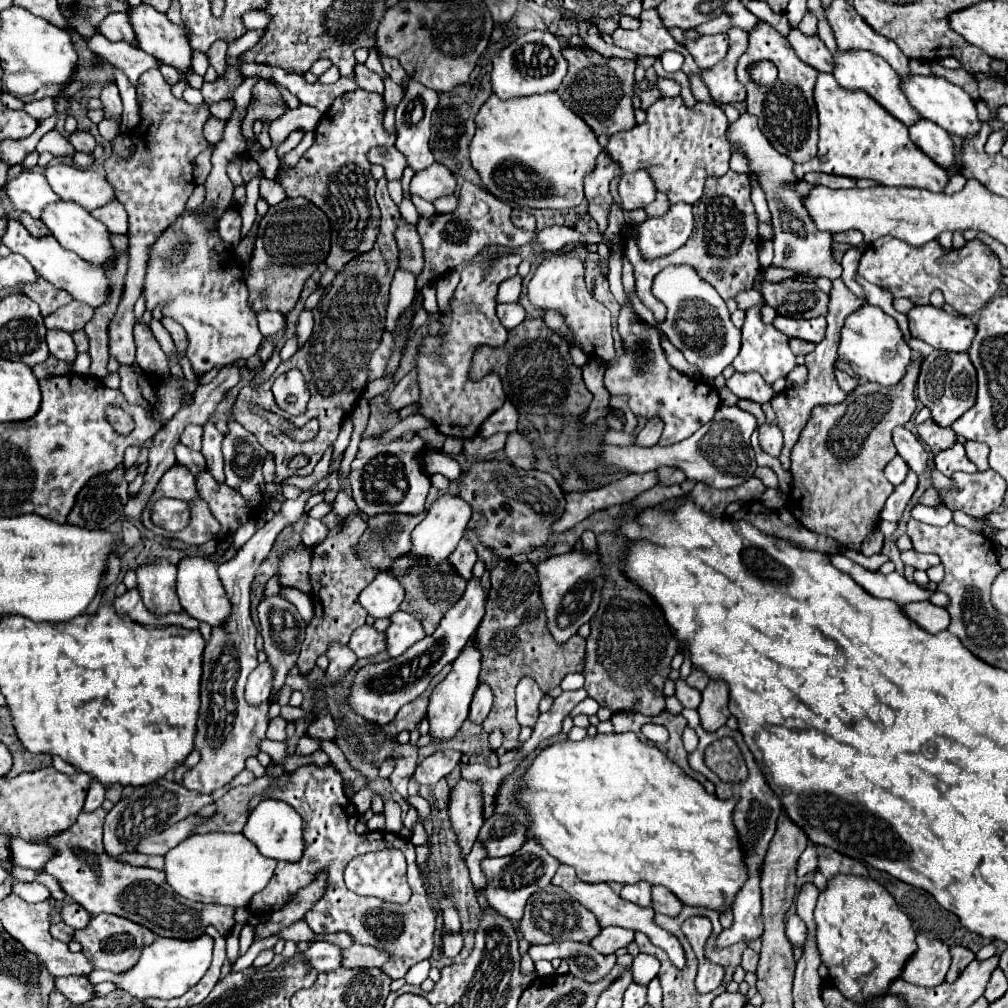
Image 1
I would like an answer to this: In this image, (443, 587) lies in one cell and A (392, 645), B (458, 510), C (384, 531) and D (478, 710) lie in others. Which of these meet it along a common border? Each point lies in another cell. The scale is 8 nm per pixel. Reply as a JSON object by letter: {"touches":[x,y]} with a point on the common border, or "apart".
{"A":{"touches":[416,618]},"B":{"touches":[425,556]},"C":{"touches":[395,558]},"D":"apart"}

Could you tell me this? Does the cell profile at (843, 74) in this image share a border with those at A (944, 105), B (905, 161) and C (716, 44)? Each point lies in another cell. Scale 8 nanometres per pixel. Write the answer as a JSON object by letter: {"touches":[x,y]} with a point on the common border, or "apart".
{"A":{"touches":[907,98]},"B":{"touches":[871,97]},"C":"apart"}

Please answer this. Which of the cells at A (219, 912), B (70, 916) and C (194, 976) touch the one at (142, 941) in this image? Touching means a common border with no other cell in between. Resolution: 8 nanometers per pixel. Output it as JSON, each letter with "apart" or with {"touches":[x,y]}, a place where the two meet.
{"A":{"touches":[128,919]},"B":{"touches":[85,926]},"C":{"touches":[130,967]}}

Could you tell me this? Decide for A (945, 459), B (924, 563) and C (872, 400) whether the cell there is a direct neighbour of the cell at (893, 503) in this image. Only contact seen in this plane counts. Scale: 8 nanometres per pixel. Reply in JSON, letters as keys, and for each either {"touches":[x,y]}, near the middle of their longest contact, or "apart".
{"A":"apart","B":"apart","C":{"touches":[884,503]}}

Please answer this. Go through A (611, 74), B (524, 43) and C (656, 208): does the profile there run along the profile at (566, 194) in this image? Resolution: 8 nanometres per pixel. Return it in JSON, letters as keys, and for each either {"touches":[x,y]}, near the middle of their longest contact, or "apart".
{"A":{"touches":[576,114]},"B":{"touches":[522,96]},"C":"apart"}

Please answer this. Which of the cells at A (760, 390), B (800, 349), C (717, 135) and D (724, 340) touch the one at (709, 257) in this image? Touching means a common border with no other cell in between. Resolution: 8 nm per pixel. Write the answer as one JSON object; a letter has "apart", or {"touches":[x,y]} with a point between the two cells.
{"A":"apart","B":"apart","C":{"touches":[706,183]},"D":{"touches":[700,278]}}

